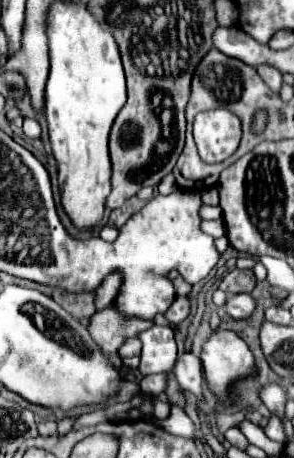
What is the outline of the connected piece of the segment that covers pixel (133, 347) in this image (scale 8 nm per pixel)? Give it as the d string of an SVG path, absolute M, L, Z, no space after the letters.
M138 337L128 339L128 341L120 347L120 357L134 357L134 355L140 355L140 349L142 349L142 343L140 343Z

